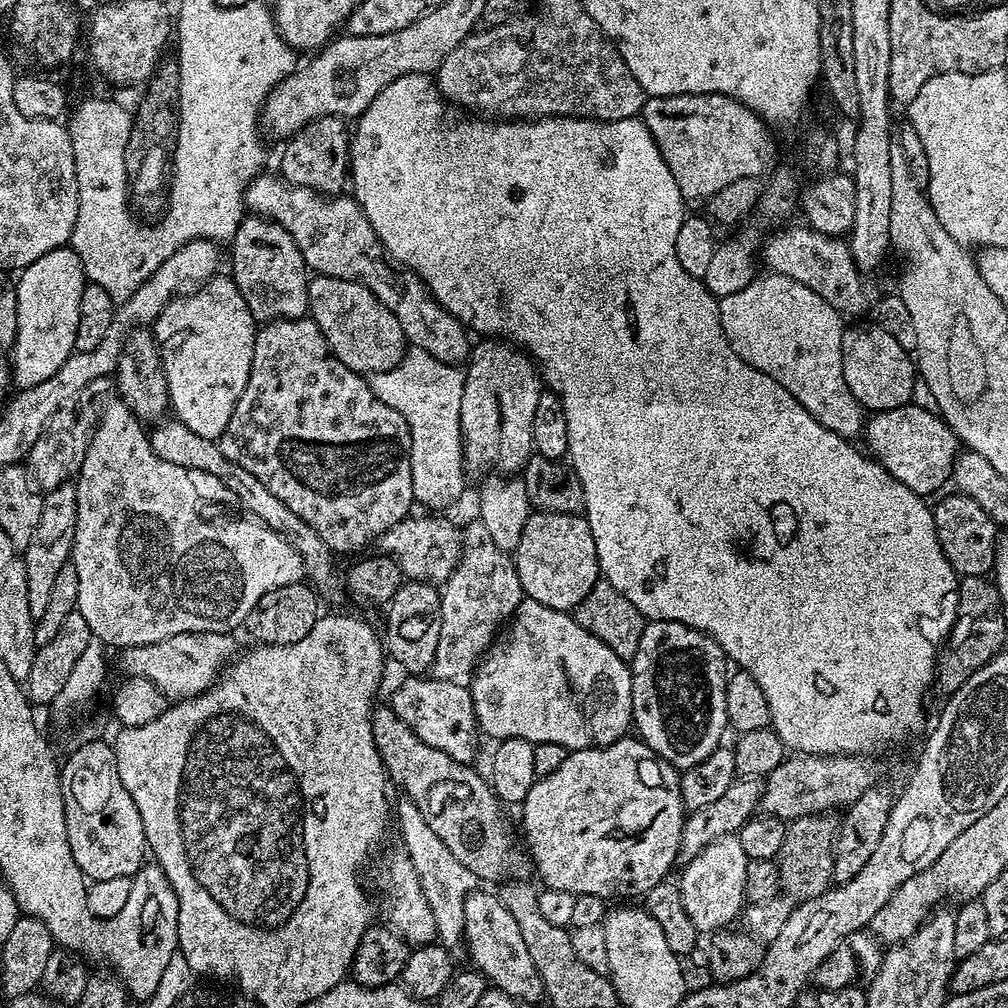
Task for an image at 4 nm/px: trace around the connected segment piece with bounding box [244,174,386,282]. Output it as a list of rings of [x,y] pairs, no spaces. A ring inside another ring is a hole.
[[[257,175],[244,189],[247,211],[275,220],[283,226],[292,235],[292,241],[313,273],[358,282],[361,281],[358,264],[371,260],[379,263],[385,257],[384,247],[374,226],[351,195],[321,194],[312,188],[293,188],[279,175],[264,175]]]

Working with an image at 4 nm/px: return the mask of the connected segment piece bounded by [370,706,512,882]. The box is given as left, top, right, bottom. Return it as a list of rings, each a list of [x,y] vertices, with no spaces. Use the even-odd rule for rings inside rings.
[[[391,706],[375,708],[370,712],[372,737],[391,783],[393,780],[394,783],[400,784],[403,795],[411,800],[414,806],[418,806],[430,830],[434,830],[434,834],[438,834],[438,838],[446,842],[446,850],[450,850],[450,854],[454,854],[454,858],[458,858],[458,862],[462,862],[466,870],[473,872],[477,881],[499,881],[499,876],[507,870],[508,859],[512,856],[512,836],[508,833],[507,822],[504,821],[505,809],[496,799],[491,783],[485,777],[483,780],[475,772],[475,767],[450,758],[450,754],[442,754],[442,750],[434,750],[434,746],[428,746],[422,738],[418,738],[418,734],[414,734],[414,730],[410,730],[410,726],[406,726],[406,722],[402,722],[402,718],[398,718],[398,714],[394,714]]]

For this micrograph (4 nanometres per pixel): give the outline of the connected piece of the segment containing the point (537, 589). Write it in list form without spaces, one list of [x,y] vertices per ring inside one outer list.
[[[533,511],[522,530],[514,563],[525,597],[559,612],[575,610],[602,578],[594,534],[580,514]]]

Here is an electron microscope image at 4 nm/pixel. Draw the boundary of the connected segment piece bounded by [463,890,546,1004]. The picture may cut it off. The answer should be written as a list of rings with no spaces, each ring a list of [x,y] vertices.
[[[474,890],[467,896],[464,903],[464,926],[468,950],[479,971],[488,977],[489,981],[517,1000],[526,1003],[536,1002],[545,997],[544,982],[538,974],[538,968],[530,955],[530,950],[523,941],[518,922],[511,917],[510,912],[502,906],[499,895],[493,891],[480,892]]]

